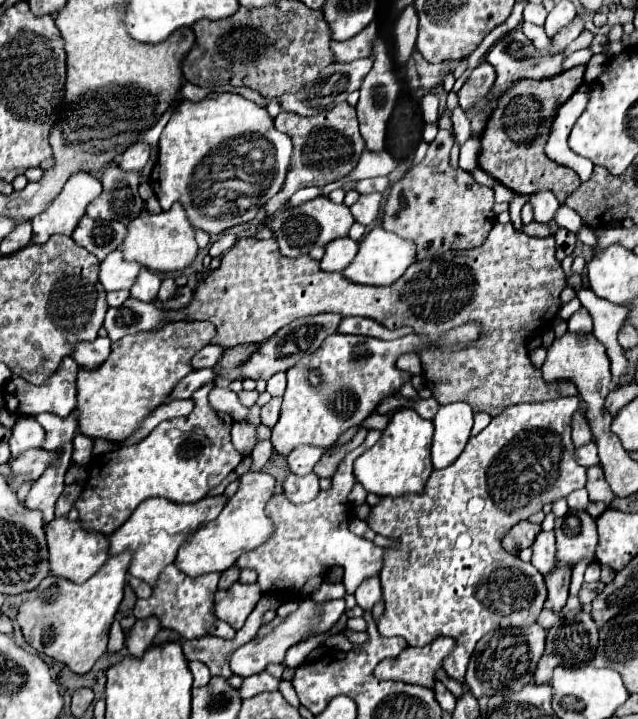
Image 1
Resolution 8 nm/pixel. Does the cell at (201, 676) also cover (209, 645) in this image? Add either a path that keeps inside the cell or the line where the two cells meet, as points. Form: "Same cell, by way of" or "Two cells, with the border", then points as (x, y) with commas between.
Two cells, with the border (189, 661), (204, 662), (204, 664), (206, 664), (206, 666), (208, 666), (208, 668), (210, 669), (211, 677)

